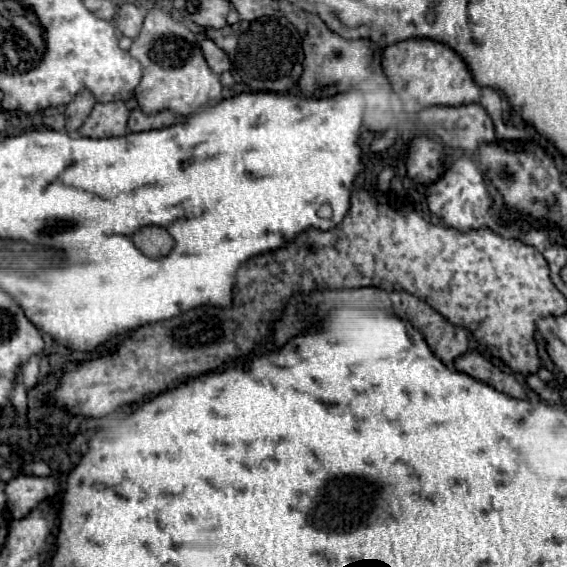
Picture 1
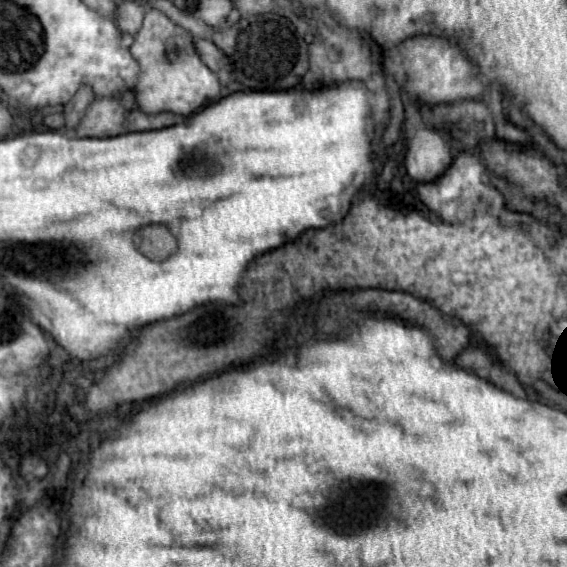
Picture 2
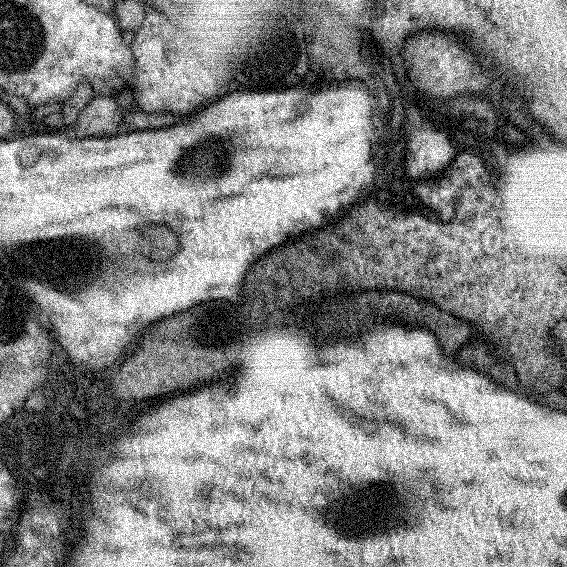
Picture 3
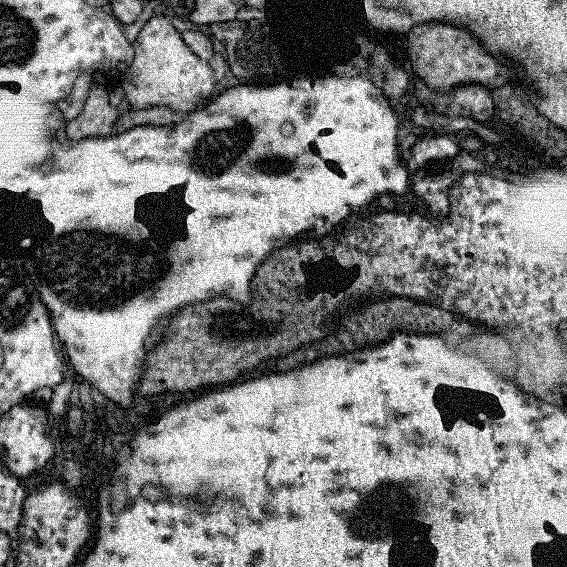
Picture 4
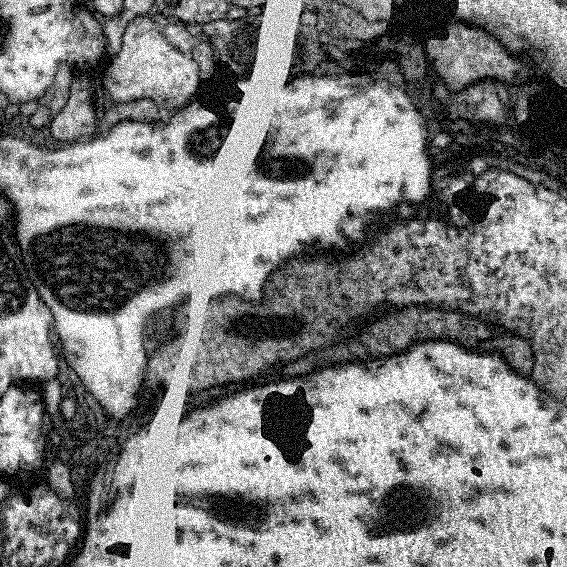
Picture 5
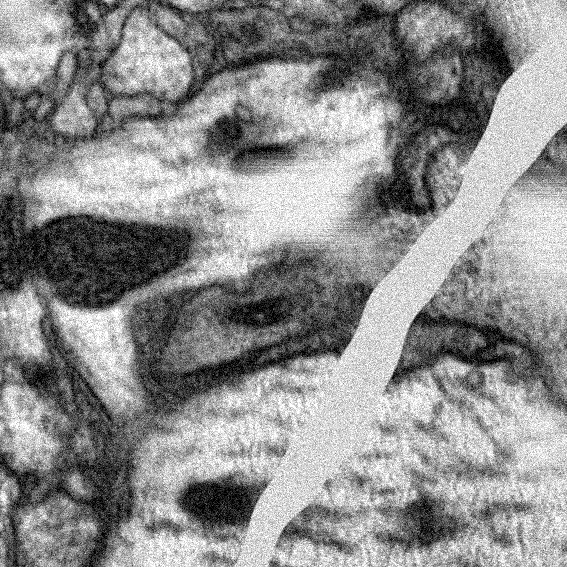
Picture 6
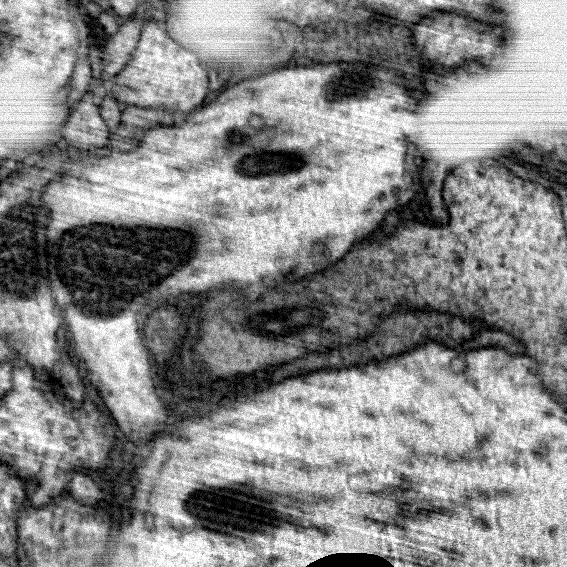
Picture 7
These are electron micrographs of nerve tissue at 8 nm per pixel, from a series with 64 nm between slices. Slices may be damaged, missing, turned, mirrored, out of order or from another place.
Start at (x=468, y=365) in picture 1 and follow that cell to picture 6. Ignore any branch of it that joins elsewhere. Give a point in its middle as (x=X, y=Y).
(x=524, y=362)

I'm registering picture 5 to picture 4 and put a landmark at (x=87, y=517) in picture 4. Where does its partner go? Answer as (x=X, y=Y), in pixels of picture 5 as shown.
(x=70, y=513)

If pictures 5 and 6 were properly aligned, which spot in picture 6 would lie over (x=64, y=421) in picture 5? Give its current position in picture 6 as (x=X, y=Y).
(x=68, y=418)

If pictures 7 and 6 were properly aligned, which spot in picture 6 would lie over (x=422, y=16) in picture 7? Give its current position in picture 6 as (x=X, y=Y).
(x=404, y=3)

